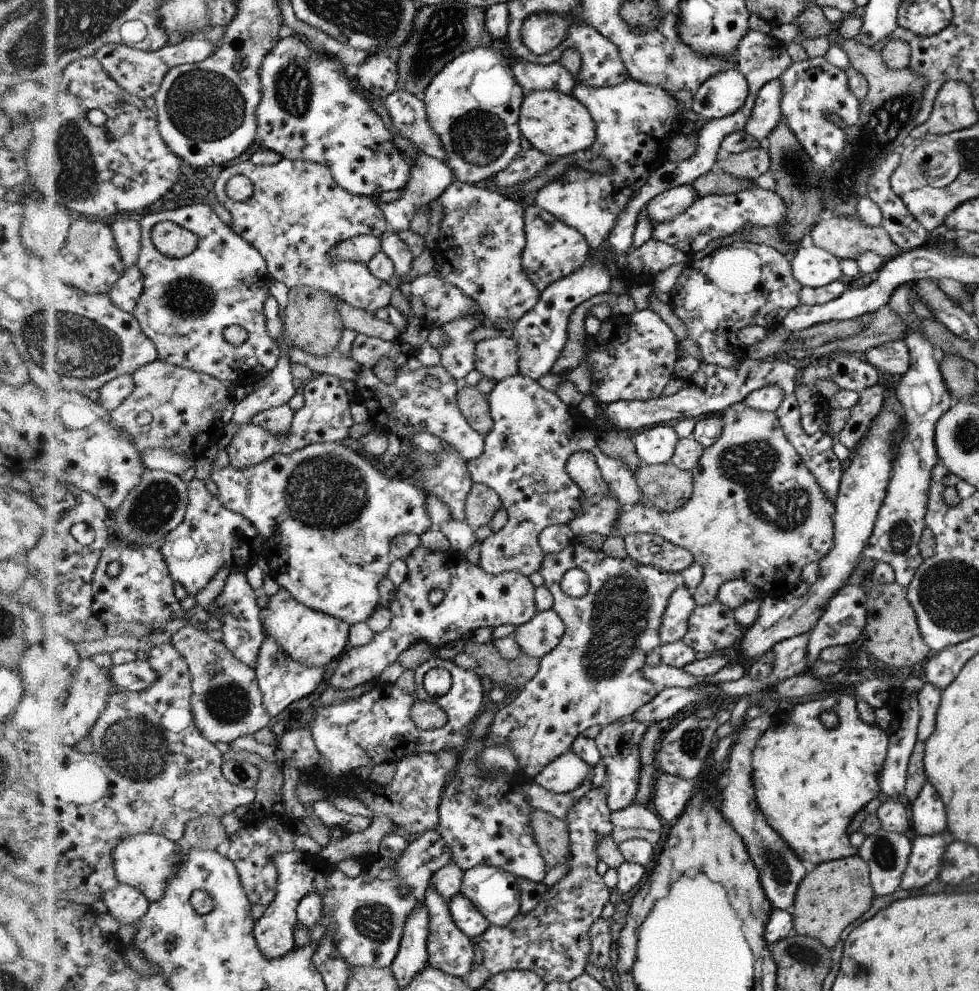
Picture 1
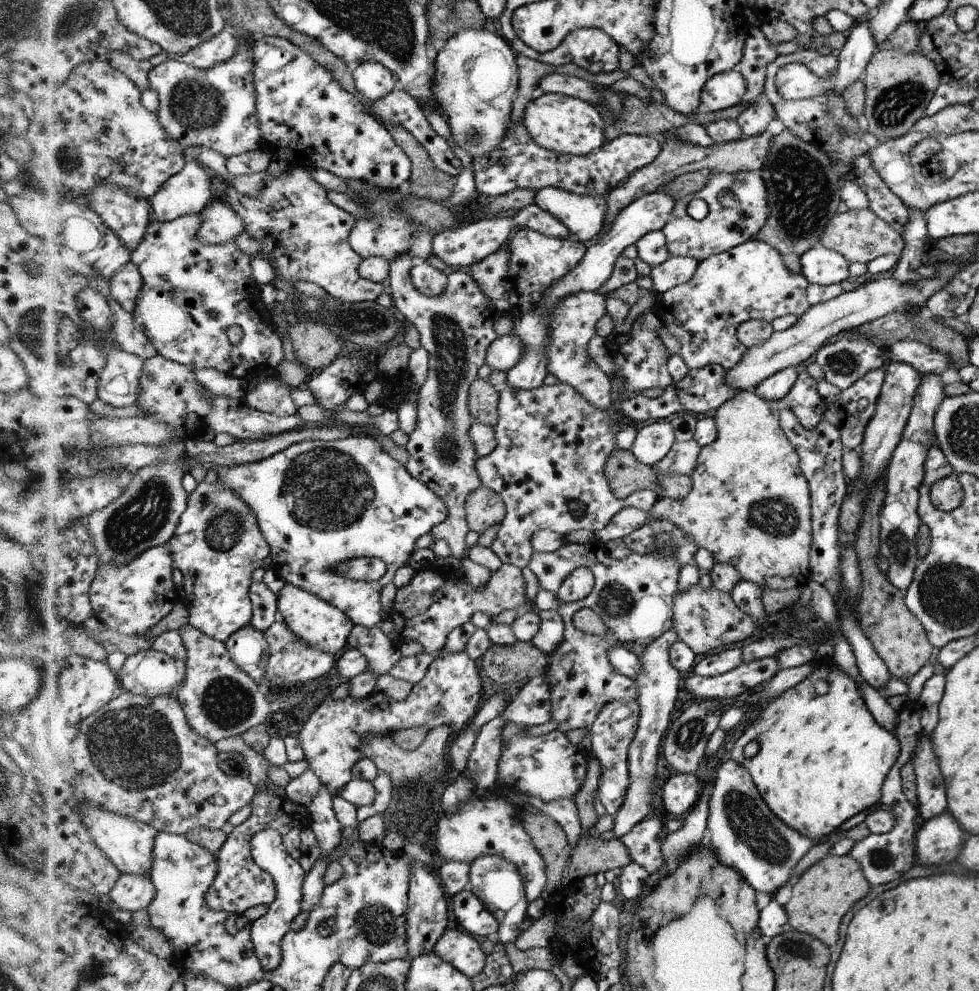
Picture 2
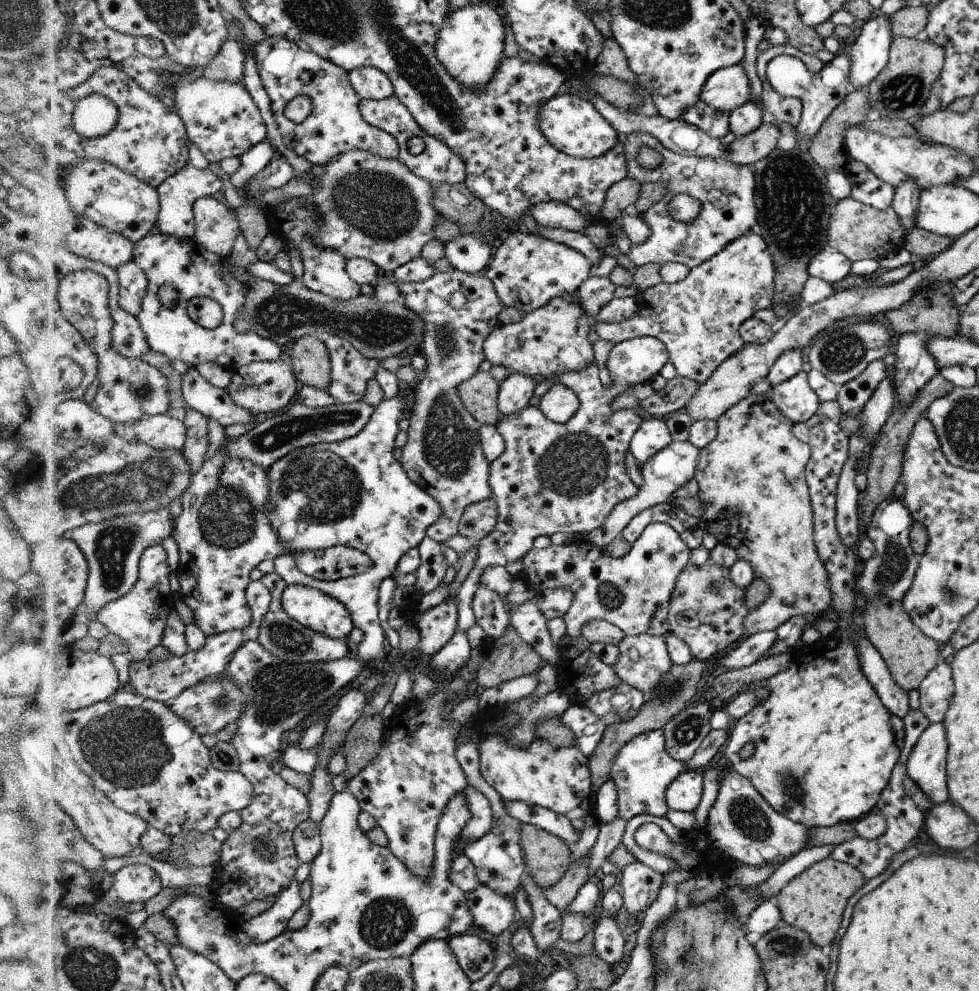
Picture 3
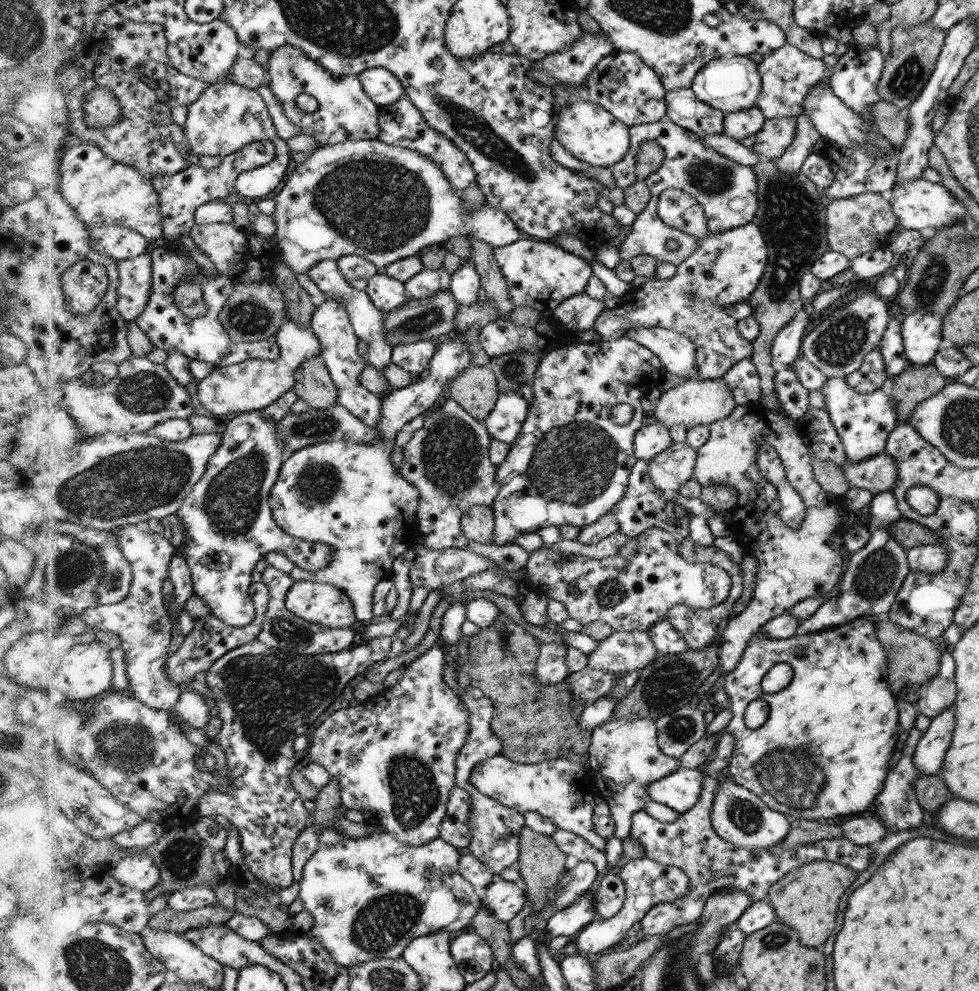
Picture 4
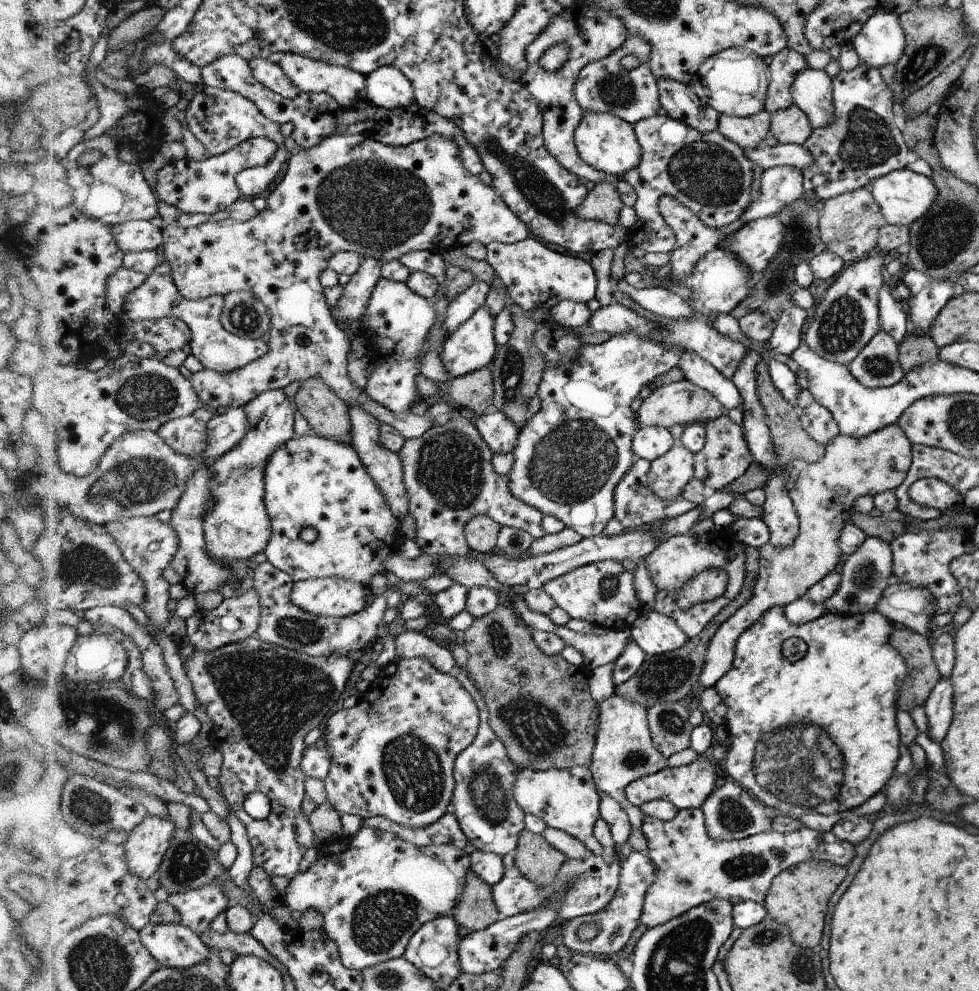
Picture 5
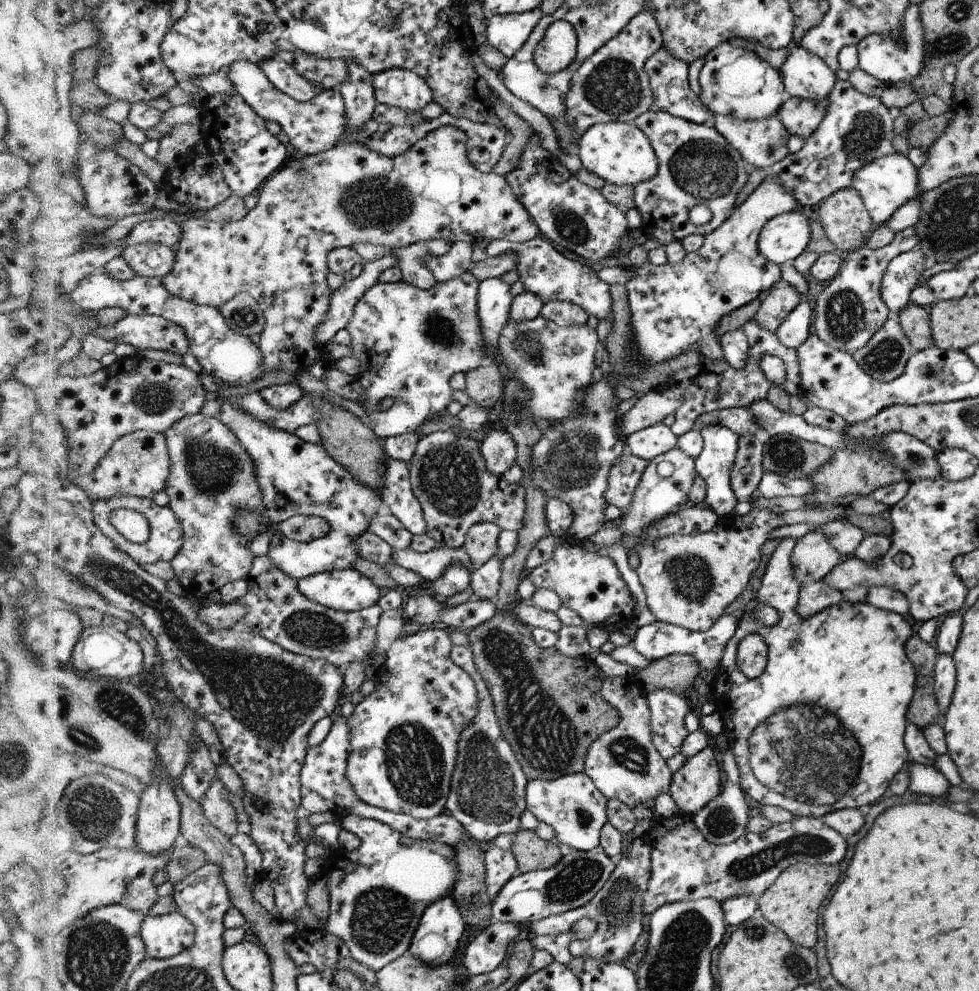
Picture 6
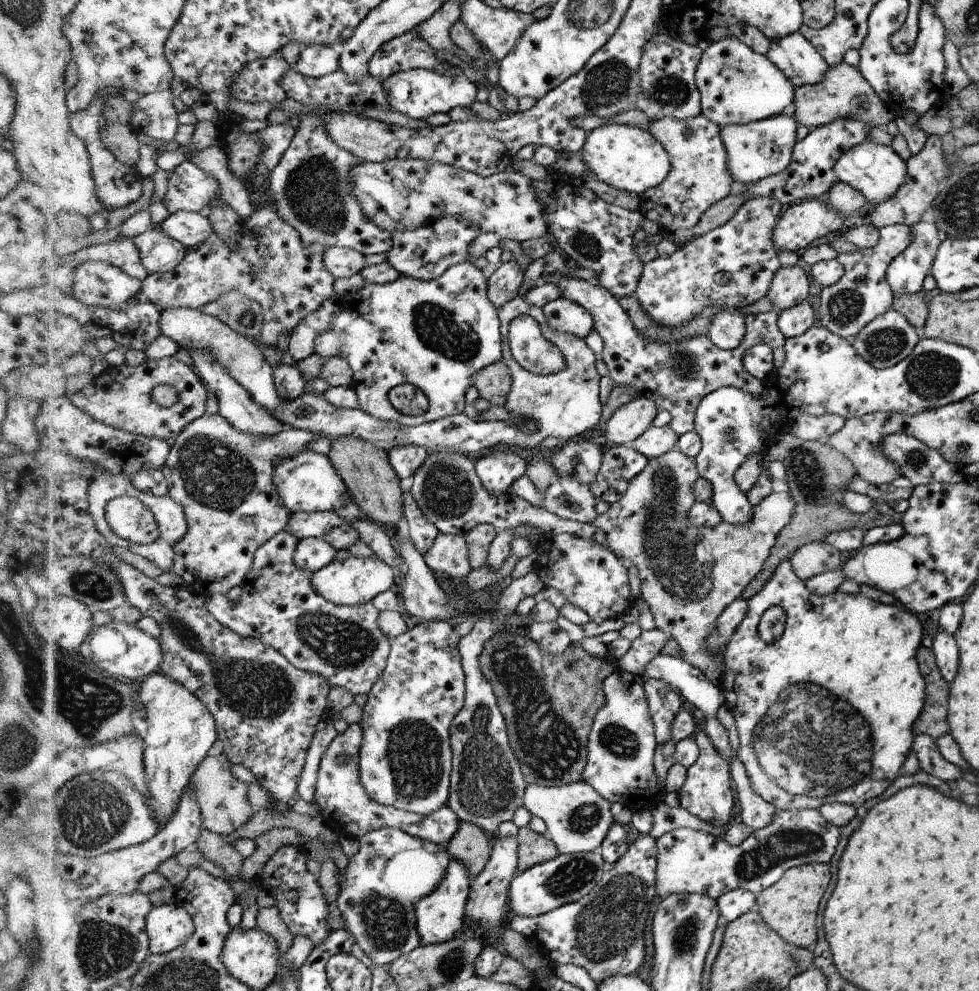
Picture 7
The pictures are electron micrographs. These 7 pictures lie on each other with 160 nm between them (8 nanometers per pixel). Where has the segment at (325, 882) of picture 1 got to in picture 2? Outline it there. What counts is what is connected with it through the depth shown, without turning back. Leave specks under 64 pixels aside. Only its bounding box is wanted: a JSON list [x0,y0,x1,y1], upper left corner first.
[251,829,307,970]

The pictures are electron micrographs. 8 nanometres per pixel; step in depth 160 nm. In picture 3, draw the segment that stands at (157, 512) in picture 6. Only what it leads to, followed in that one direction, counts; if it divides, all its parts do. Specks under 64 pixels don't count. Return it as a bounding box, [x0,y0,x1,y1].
[99,543,176,661]

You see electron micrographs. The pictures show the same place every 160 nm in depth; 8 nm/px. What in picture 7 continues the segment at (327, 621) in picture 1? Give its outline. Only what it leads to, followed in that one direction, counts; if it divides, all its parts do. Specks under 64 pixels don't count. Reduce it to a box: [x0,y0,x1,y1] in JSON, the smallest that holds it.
[312,556,395,606]

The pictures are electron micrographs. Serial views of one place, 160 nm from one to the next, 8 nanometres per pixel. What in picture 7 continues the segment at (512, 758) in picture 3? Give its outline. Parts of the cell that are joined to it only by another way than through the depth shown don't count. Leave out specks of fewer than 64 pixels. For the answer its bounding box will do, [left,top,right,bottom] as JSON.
[525,780,615,854]

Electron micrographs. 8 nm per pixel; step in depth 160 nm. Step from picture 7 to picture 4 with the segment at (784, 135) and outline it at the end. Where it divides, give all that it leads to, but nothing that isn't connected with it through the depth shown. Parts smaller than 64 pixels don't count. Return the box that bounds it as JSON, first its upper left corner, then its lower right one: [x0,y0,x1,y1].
[724,105,765,140]

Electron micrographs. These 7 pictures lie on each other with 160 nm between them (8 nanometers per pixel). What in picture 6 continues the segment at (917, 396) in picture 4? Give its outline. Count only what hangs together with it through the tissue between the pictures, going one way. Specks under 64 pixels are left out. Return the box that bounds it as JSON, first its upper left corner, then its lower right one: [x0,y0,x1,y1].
[898,304,935,351]

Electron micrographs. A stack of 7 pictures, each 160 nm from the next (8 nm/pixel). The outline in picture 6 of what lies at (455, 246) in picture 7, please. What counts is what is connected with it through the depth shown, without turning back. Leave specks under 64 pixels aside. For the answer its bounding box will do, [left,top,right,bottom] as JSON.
[390,239,452,289]

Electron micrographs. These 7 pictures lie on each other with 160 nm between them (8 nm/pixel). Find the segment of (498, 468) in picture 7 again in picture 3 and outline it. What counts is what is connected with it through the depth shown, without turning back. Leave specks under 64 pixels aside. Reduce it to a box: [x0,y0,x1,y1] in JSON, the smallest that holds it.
[500,372,538,417]

